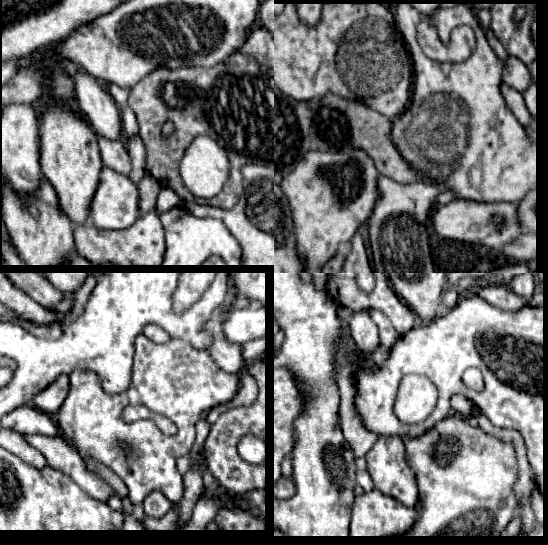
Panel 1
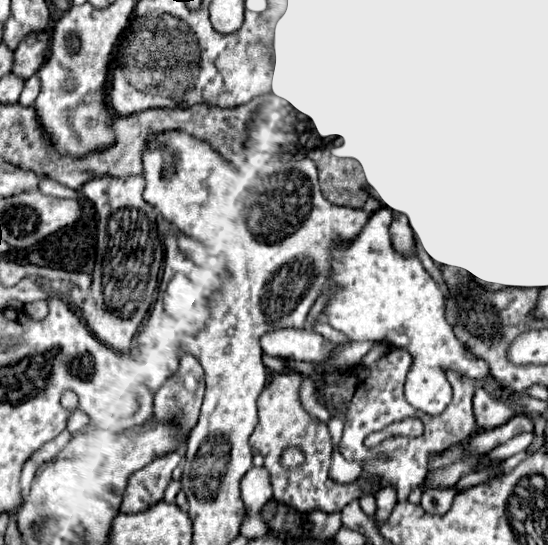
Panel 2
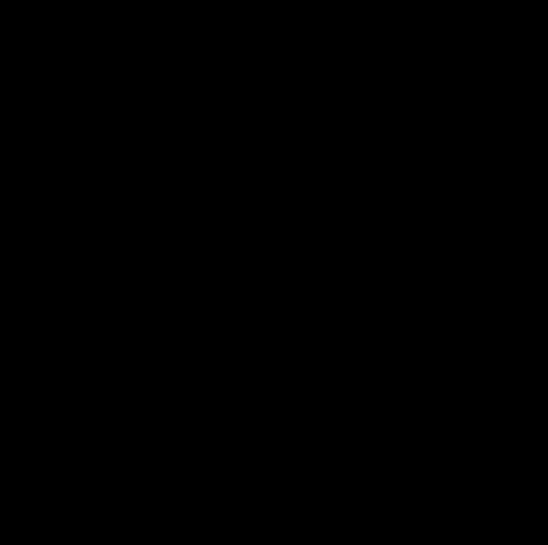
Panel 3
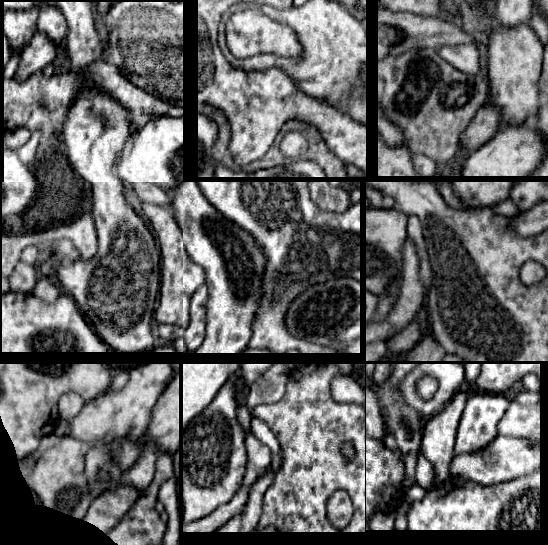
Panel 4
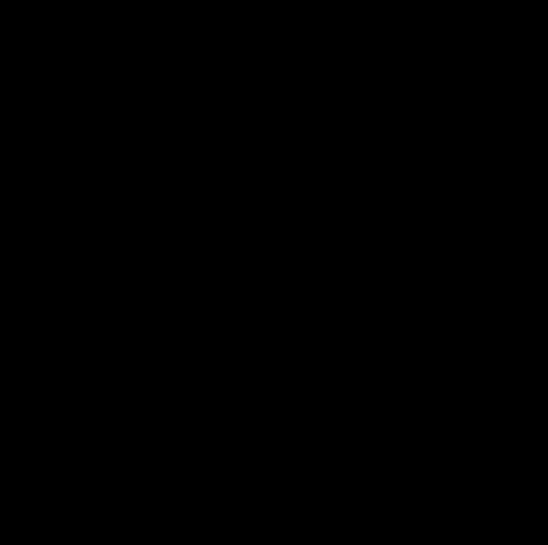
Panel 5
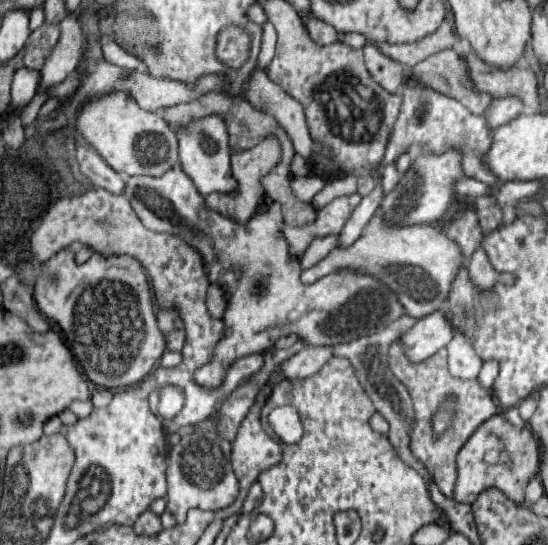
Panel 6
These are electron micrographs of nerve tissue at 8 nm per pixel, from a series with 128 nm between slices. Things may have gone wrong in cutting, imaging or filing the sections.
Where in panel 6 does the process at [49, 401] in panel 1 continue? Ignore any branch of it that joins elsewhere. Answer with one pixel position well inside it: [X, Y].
[519, 453]

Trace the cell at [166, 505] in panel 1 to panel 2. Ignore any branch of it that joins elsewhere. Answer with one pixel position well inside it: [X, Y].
[385, 501]

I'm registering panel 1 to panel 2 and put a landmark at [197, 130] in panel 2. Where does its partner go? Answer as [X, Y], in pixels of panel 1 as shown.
[336, 128]

